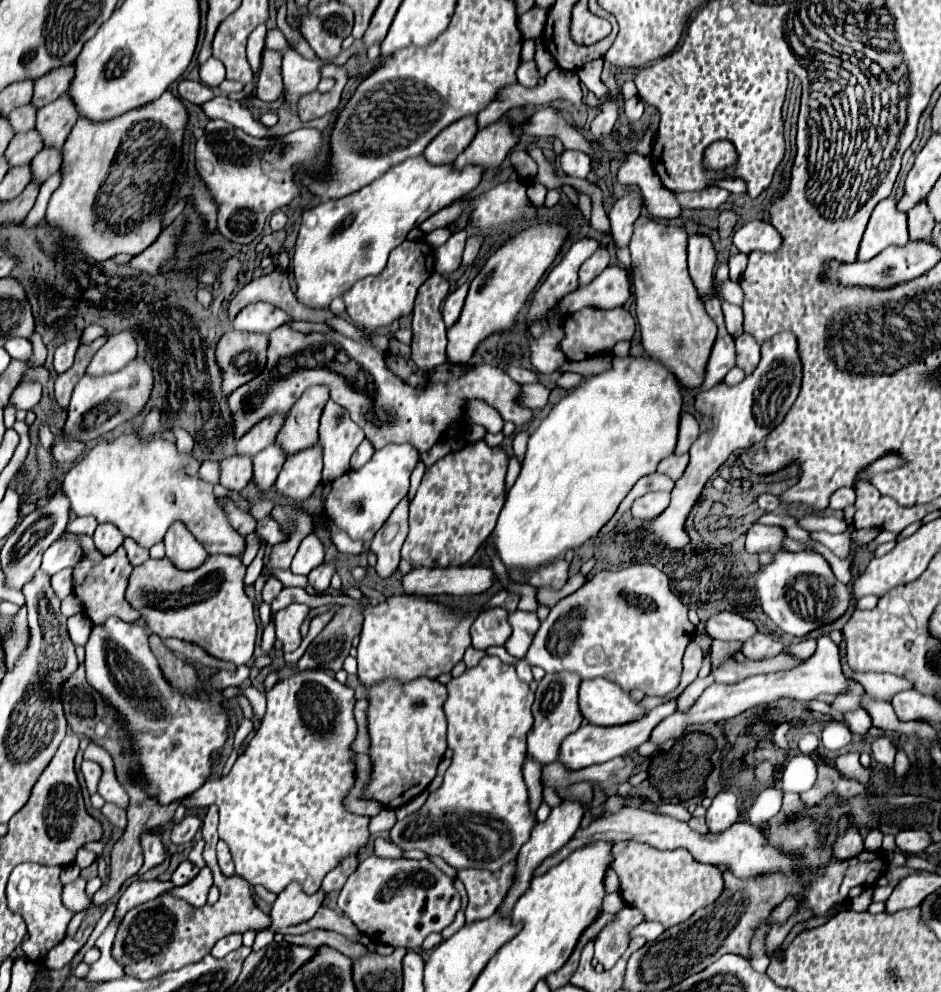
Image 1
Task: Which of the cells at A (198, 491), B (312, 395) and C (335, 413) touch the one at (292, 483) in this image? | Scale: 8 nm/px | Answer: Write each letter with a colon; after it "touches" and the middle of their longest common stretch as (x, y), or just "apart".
A: apart
B: touches (302, 450)
C: touches (321, 460)

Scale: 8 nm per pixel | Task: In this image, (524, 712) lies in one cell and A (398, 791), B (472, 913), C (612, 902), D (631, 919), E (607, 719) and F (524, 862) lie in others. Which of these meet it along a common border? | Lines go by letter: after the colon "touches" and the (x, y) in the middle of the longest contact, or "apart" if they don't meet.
A: touches (445, 715)
B: touches (486, 868)
C: apart
D: apart
E: apart
F: touches (525, 841)

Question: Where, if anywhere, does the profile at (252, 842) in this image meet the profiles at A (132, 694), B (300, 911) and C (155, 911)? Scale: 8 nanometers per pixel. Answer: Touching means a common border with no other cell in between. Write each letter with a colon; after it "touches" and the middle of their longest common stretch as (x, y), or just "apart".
A: touches (196, 790)
B: touches (300, 887)
C: touches (219, 817)

